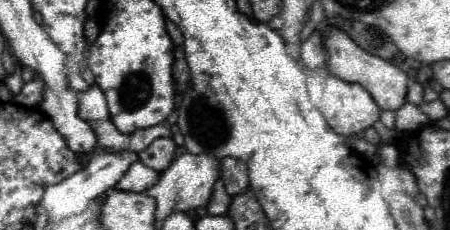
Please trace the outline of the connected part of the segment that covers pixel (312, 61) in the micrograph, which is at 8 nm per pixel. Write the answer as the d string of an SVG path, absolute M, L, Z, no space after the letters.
M316 32L312 36L302 44L302 62L304 62L306 68L316 70L316 68L320 68L326 62L326 50L322 46L320 32Z

